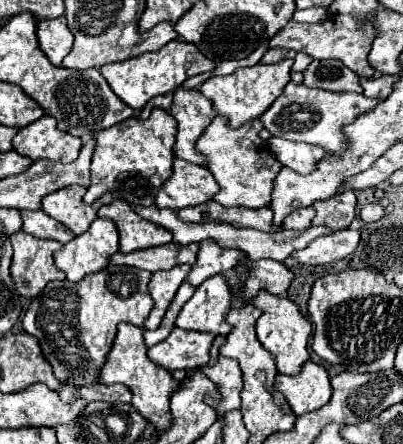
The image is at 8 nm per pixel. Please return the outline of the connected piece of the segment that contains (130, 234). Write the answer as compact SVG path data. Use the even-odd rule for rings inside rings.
M112 201L98 209L98 217L112 219L120 233L120 251L132 253L138 249L158 247L172 241L172 233L152 221L134 213L134 209L124 201Z

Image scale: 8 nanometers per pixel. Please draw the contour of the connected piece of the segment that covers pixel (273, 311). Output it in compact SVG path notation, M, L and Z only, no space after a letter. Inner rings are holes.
M260 293L254 301L252 301L260 311L262 317L256 323L256 335L258 341L276 357L278 363L278 373L282 375L298 375L298 371L302 369L302 365L308 361L308 337L310 337L310 323L300 315L298 307L284 299L284 297L276 297L270 293Z

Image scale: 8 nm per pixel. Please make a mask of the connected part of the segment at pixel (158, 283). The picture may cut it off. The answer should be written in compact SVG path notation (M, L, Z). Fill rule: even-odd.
M178 265L178 267L172 267L170 271L156 271L148 283L148 291L154 299L154 309L150 313L150 317L146 319L146 329L154 331L158 329L166 309L170 307L178 287L182 285L182 281L186 279L190 267L188 265Z

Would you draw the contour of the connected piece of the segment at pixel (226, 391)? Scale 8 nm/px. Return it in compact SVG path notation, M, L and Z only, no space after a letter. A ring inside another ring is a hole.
M218 355L214 365L204 365L202 373L212 379L218 387L220 387L220 399L218 401L210 401L206 399L210 405L216 407L218 417L230 409L238 409L240 407L240 391L242 391L242 371L236 359L232 357L224 357Z

